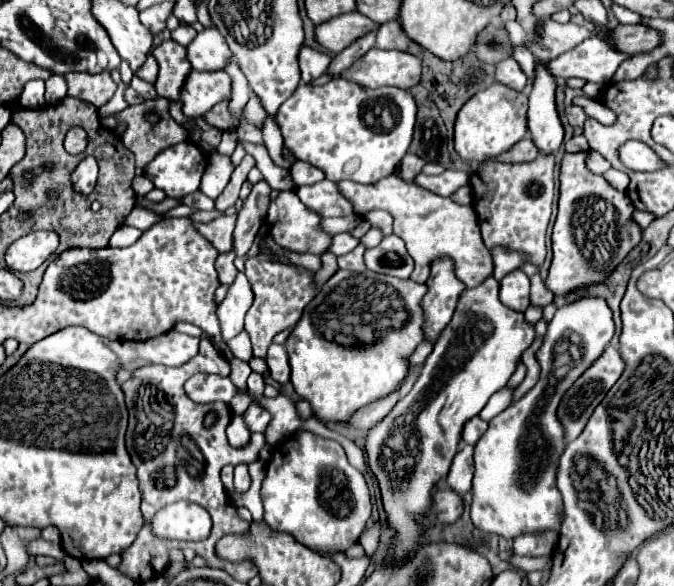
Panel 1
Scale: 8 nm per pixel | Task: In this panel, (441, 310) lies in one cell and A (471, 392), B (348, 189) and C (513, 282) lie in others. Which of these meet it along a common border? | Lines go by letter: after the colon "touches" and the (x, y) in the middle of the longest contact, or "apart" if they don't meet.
A: touches (451, 316)
B: touches (452, 270)
C: apart

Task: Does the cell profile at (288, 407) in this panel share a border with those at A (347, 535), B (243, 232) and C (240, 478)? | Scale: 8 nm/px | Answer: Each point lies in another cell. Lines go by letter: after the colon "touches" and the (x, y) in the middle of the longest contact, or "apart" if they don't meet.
A: touches (289, 436)
B: apart
C: apart

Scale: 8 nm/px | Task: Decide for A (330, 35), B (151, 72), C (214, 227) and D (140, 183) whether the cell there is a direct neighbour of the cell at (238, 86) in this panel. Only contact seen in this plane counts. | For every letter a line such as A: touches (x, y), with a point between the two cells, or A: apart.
A: apart
B: apart
C: apart
D: apart

